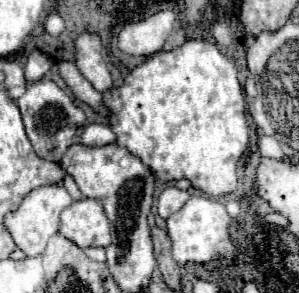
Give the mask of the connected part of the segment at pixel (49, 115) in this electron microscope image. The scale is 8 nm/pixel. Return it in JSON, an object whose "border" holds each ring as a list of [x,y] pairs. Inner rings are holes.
{"border":[[[38,80],[38,82],[28,84],[24,96],[18,98],[18,108],[22,112],[26,134],[34,146],[34,152],[40,158],[52,160],[52,162],[58,162],[60,156],[64,156],[68,146],[74,142],[72,138],[86,124],[86,116],[82,108],[78,108],[74,100],[70,98],[70,94],[58,88],[58,84],[52,80]]]}

